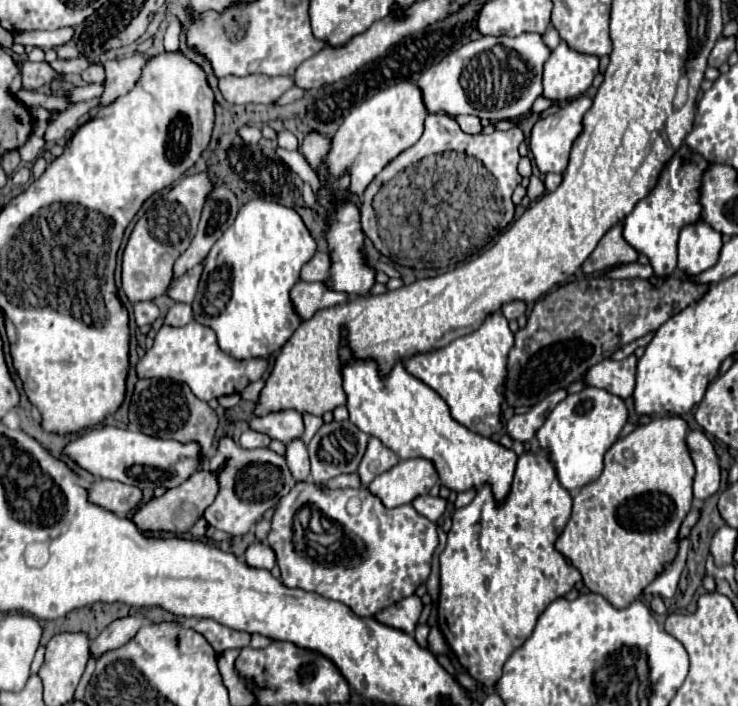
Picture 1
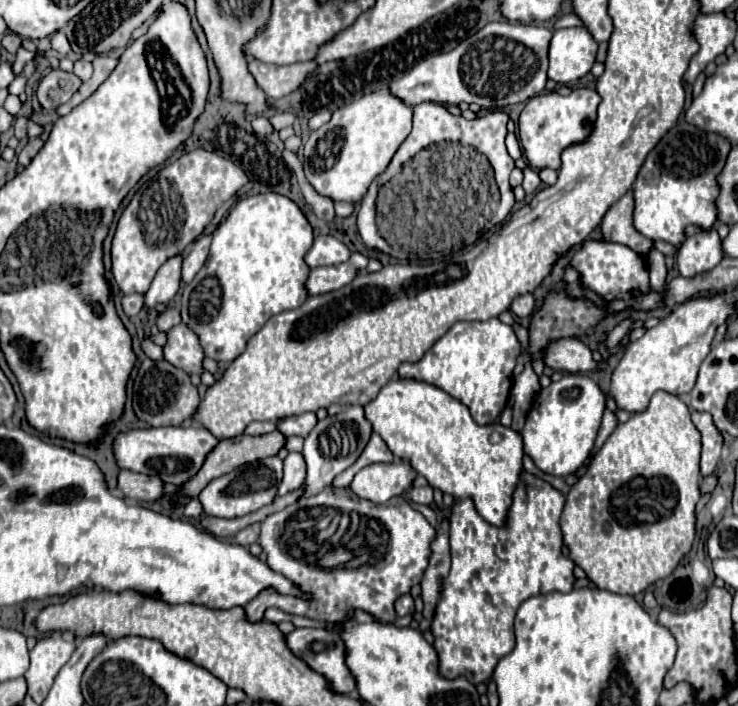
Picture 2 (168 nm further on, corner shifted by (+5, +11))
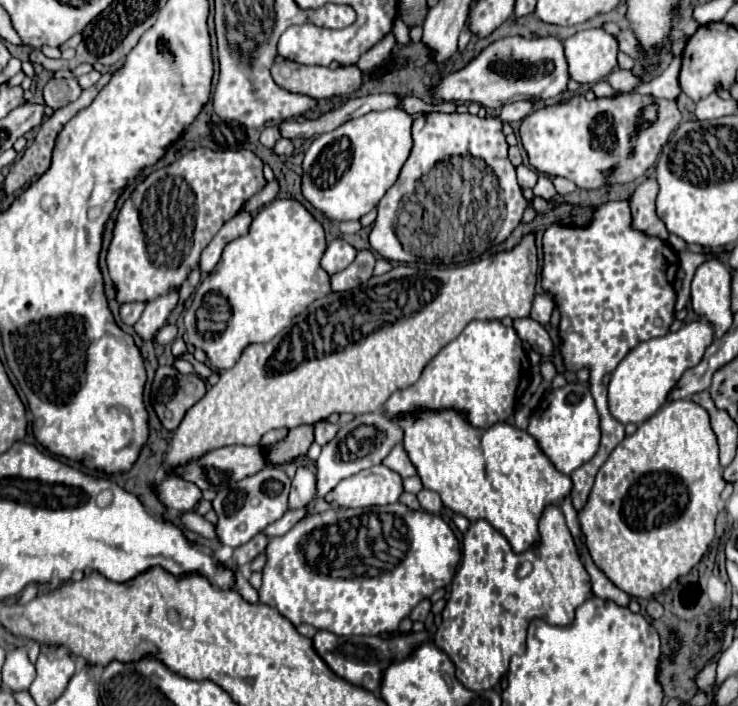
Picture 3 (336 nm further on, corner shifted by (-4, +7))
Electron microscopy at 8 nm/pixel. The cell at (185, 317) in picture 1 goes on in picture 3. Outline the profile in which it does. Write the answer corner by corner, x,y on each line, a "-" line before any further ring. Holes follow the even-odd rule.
166,324
166,326
162,326
162,328
158,330
158,334
156,334
156,342
162,344
162,346
166,346
166,344
170,344
170,342
176,338
176,334
178,334
178,326
174,326
174,324

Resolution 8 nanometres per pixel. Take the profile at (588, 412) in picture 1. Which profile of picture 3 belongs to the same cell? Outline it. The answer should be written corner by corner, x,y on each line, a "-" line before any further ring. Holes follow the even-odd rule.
570,382
564,388
556,388
548,396
544,396
534,410
528,434
538,442
542,452
550,458
550,462
560,470
562,474
572,474
582,464
590,462
594,454
598,452
598,410
594,406
592,392
586,384

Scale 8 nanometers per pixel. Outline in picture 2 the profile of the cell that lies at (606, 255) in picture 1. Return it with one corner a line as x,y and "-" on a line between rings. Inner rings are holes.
629,190
607,210
601,222
601,230
605,240
627,244
637,254
645,256
655,248
655,242
639,234
637,228
633,226
633,208
635,208
635,198
633,198
633,190

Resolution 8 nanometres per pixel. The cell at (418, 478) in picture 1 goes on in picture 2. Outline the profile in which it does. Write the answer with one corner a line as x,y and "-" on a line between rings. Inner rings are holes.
405,462
369,464
361,468
349,484
349,490
371,502
387,502
393,496
401,496
411,488
415,472

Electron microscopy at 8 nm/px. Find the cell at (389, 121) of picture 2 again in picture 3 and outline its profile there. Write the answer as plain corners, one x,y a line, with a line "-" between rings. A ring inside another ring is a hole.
388,108
348,120
336,130
314,138
304,154
304,198
332,222
358,220
374,210
410,156
412,122
414,116
402,108

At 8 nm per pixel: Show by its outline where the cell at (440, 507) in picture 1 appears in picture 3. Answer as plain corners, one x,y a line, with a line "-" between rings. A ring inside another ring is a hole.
420,490
418,492
418,500
420,500
420,506
426,510
426,512
432,512
432,514
438,514
442,510
442,500
436,492
432,490

